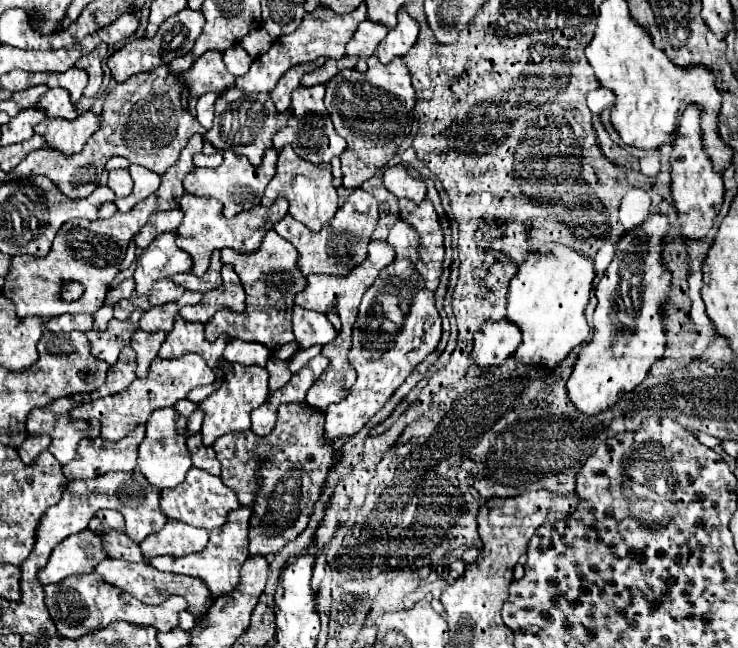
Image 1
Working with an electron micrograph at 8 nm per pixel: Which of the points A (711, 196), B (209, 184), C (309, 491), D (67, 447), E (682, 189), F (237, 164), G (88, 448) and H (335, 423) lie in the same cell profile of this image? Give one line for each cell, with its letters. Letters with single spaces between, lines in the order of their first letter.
A E
B F
C
D
G
H

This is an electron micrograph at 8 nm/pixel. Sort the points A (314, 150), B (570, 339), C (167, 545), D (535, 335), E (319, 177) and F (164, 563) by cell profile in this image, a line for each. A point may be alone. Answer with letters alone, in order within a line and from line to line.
A
B D
C
E
F

